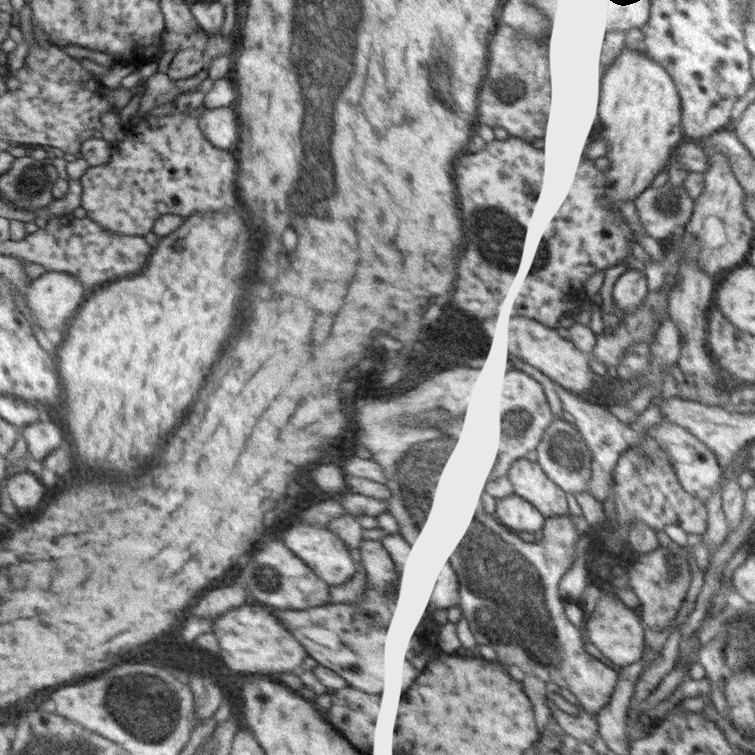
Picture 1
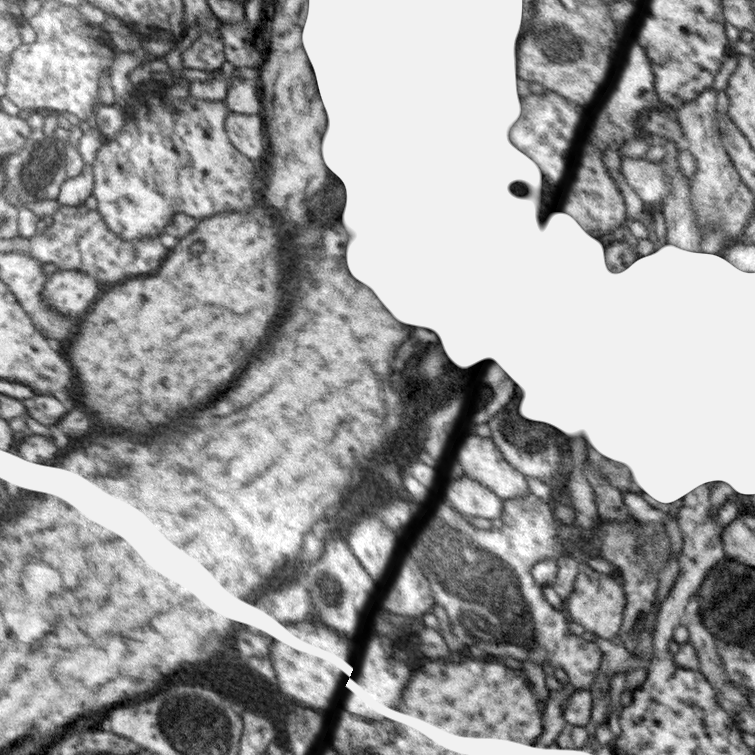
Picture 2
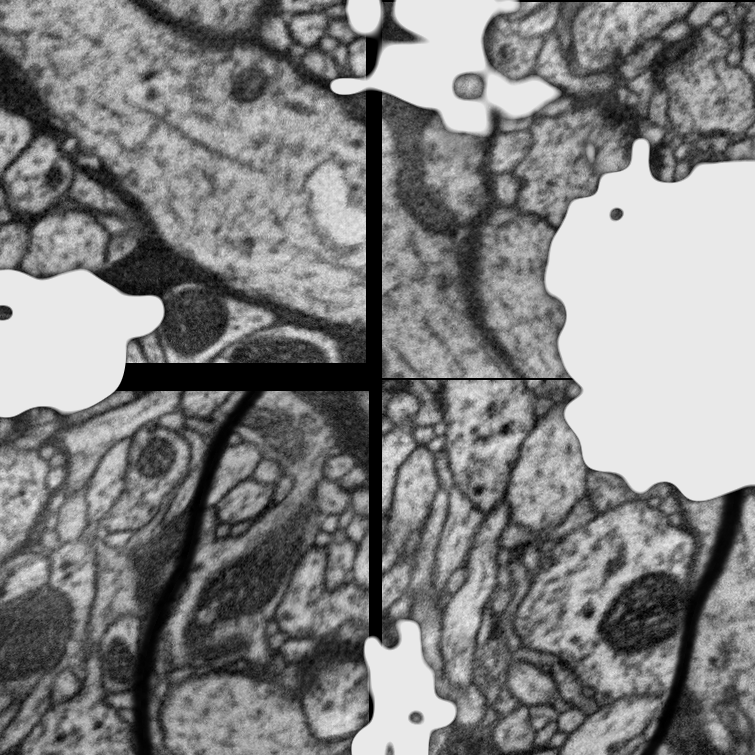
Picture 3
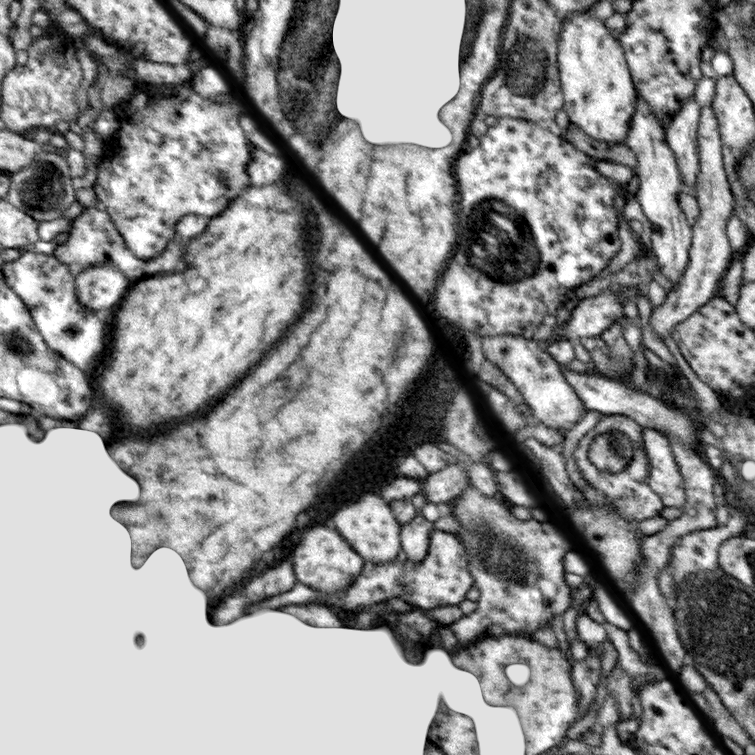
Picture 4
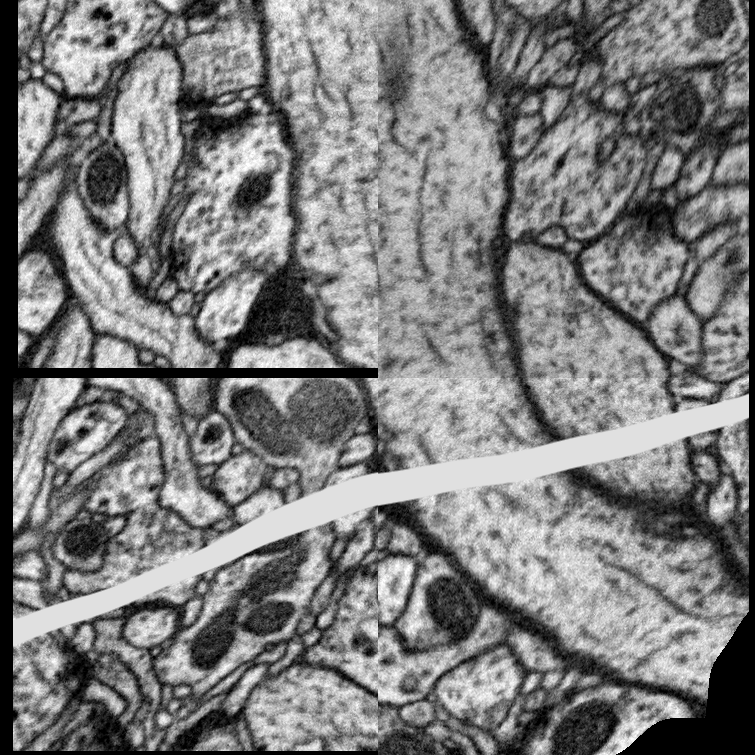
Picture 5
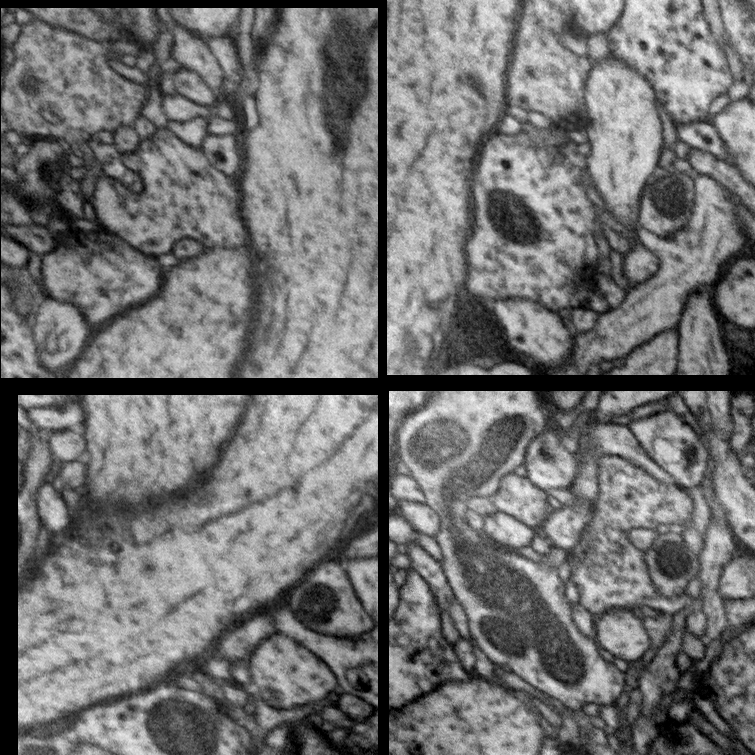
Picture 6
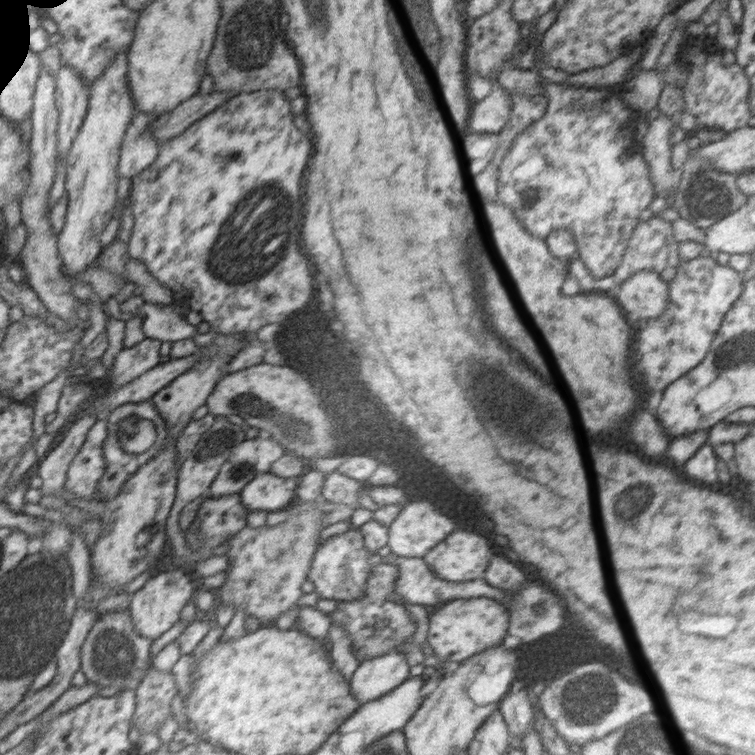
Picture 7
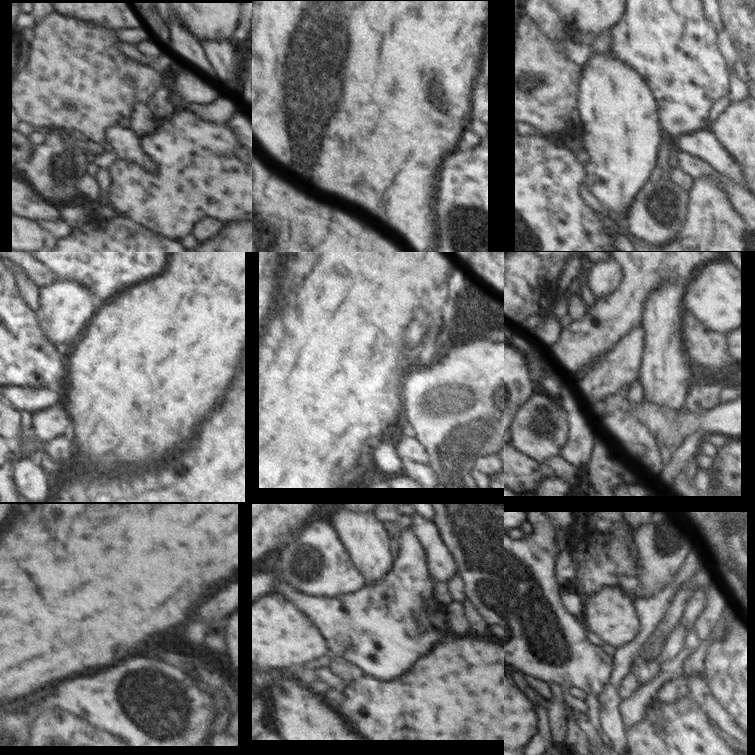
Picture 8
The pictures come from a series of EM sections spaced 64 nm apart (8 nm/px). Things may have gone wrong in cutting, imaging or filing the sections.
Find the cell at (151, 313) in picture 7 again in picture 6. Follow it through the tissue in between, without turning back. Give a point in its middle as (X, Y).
(639, 265)

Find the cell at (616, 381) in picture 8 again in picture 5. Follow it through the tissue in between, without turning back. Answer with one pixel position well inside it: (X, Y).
(111, 361)

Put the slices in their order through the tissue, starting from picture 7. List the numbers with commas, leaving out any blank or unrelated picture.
7, 4, 3, 2, 1, 8, 6, 5

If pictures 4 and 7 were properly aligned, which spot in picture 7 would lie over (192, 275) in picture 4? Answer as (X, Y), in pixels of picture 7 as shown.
(561, 298)

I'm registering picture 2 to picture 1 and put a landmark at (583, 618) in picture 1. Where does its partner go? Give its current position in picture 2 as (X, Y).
(566, 600)

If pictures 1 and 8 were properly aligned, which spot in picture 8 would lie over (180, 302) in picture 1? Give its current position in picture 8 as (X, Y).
(206, 299)

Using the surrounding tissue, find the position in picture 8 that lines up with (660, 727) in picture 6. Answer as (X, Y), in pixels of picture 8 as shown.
(649, 713)

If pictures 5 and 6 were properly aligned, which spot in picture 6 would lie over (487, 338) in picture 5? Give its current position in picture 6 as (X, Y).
(260, 364)

